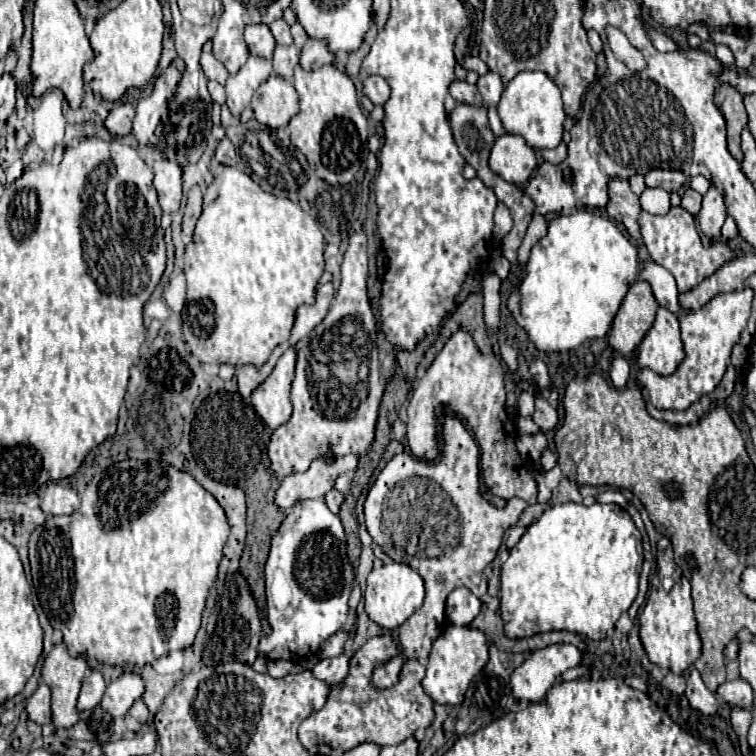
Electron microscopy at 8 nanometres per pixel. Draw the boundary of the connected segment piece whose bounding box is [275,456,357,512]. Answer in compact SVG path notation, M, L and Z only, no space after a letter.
M345 456L339 458L333 466L325 466L323 462L313 462L313 466L303 474L291 474L283 478L281 486L275 492L275 506L281 512L287 512L301 498L323 498L341 474L355 472L357 458Z

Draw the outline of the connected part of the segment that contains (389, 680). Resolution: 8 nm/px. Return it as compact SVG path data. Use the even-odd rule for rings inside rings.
M389 660L383 662L381 666L377 666L373 670L373 676L371 676L371 684L379 690L385 690L385 688L391 688L393 684L399 682L399 672L401 672L403 666L389 666Z

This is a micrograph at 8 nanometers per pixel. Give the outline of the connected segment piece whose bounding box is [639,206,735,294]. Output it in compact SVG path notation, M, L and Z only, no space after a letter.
M673 206L665 216L653 216L649 212L641 212L639 216L639 228L641 228L641 240L649 250L651 260L657 264L663 264L677 280L679 292L689 292L699 286L701 280L709 278L715 270L729 264L735 258L735 250L725 240L711 240L703 242L695 218L683 210L681 206Z

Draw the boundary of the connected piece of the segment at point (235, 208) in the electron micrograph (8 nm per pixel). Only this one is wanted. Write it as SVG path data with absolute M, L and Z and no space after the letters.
M225 166L221 174L215 176L215 180L207 186L205 196L203 196L203 212L199 216L199 222L193 232L191 244L187 244L185 252L185 278L187 278L187 304L183 310L183 334L185 340L191 348L191 352L205 364L231 364L231 366L243 366L243 364L253 364L253 366L263 366L269 358L269 354L279 346L289 340L289 332L295 324L295 310L301 304L313 304L315 302L315 290L319 284L319 278L323 274L323 248L325 248L325 238L319 230L319 222L311 218L299 204L291 202L289 198L277 198L273 194L263 192L245 172Z

